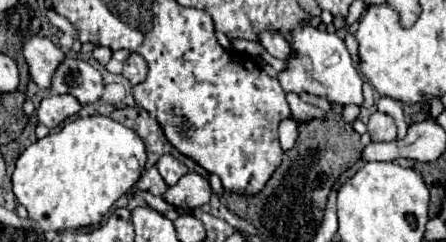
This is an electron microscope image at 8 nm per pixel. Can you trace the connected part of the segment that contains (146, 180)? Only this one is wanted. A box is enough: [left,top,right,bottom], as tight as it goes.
[136,167,168,195]

